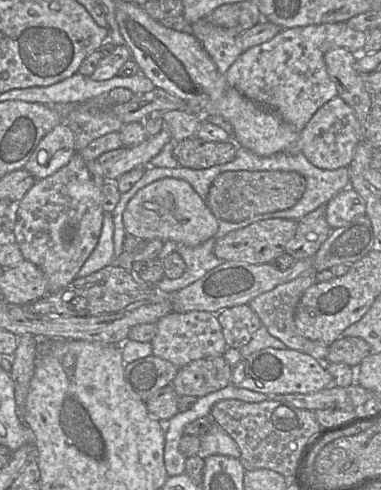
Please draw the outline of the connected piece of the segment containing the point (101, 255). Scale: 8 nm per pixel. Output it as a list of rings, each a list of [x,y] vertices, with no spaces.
[[[104,212],[103,225],[98,243],[79,270],[78,277],[90,275],[110,265],[114,258],[114,223],[112,214]]]

